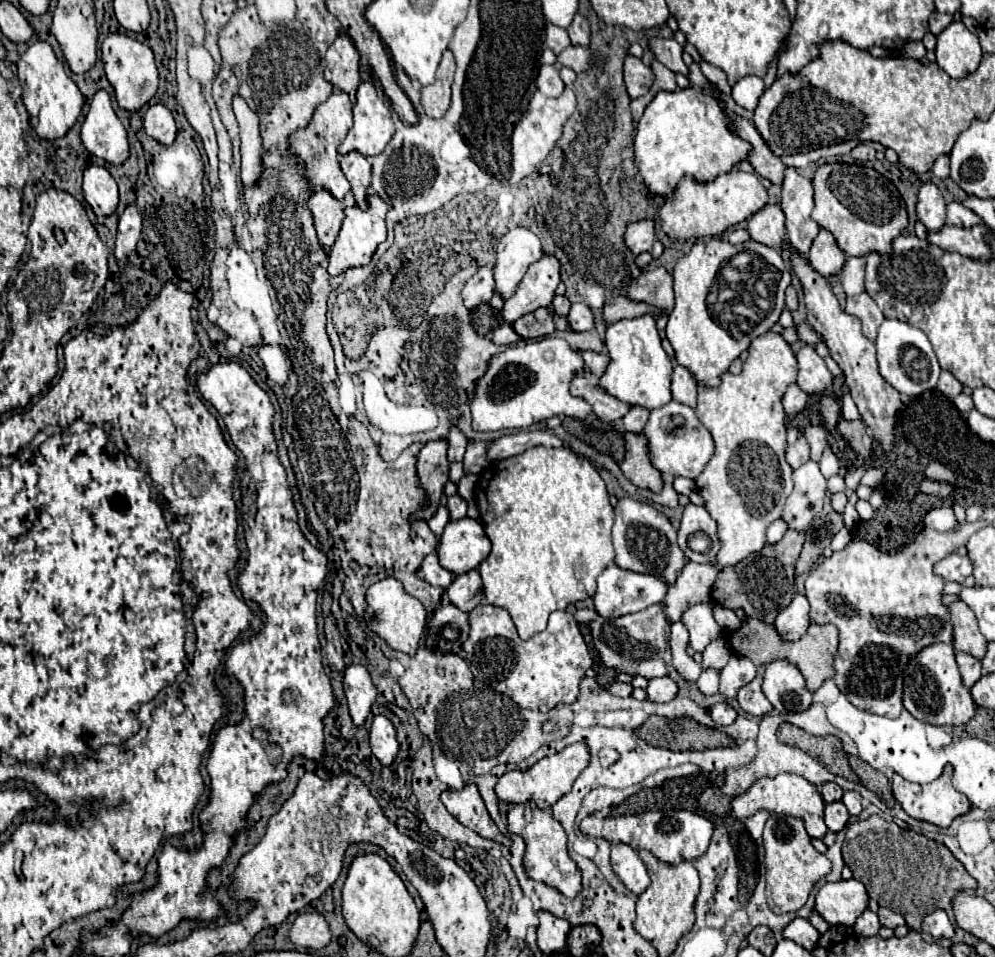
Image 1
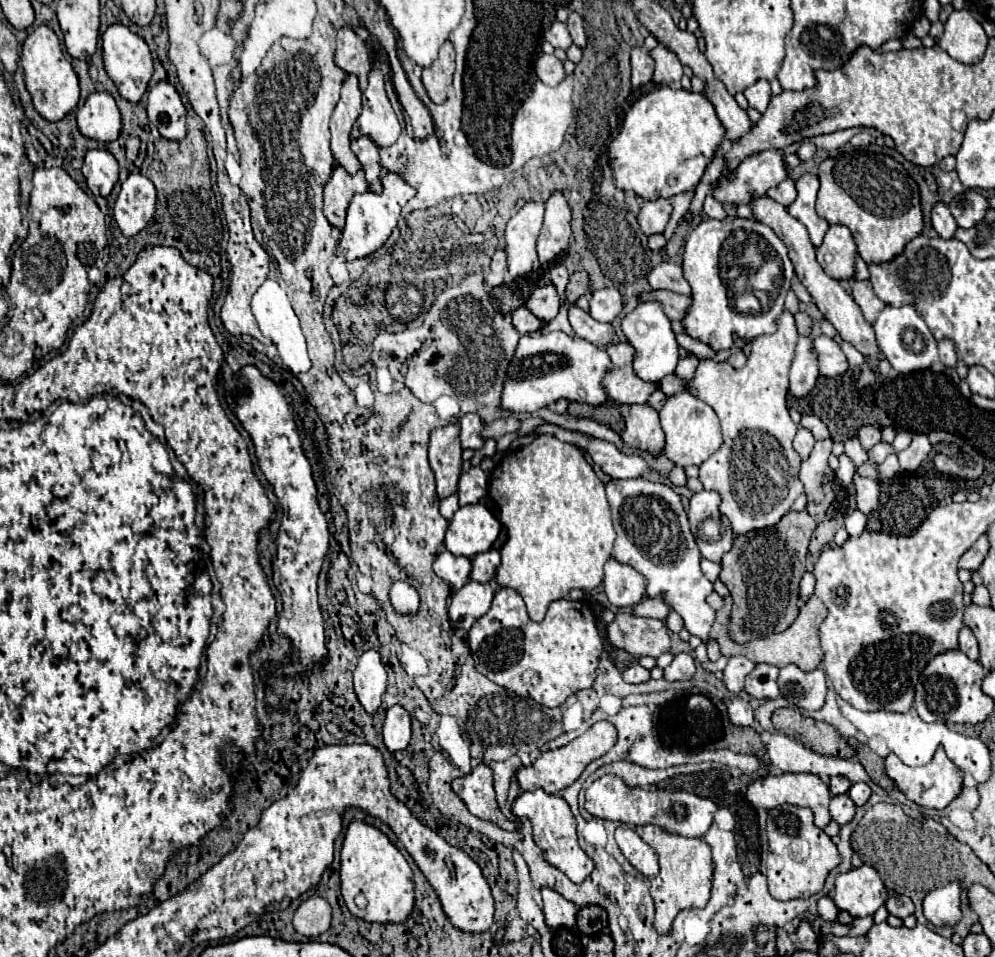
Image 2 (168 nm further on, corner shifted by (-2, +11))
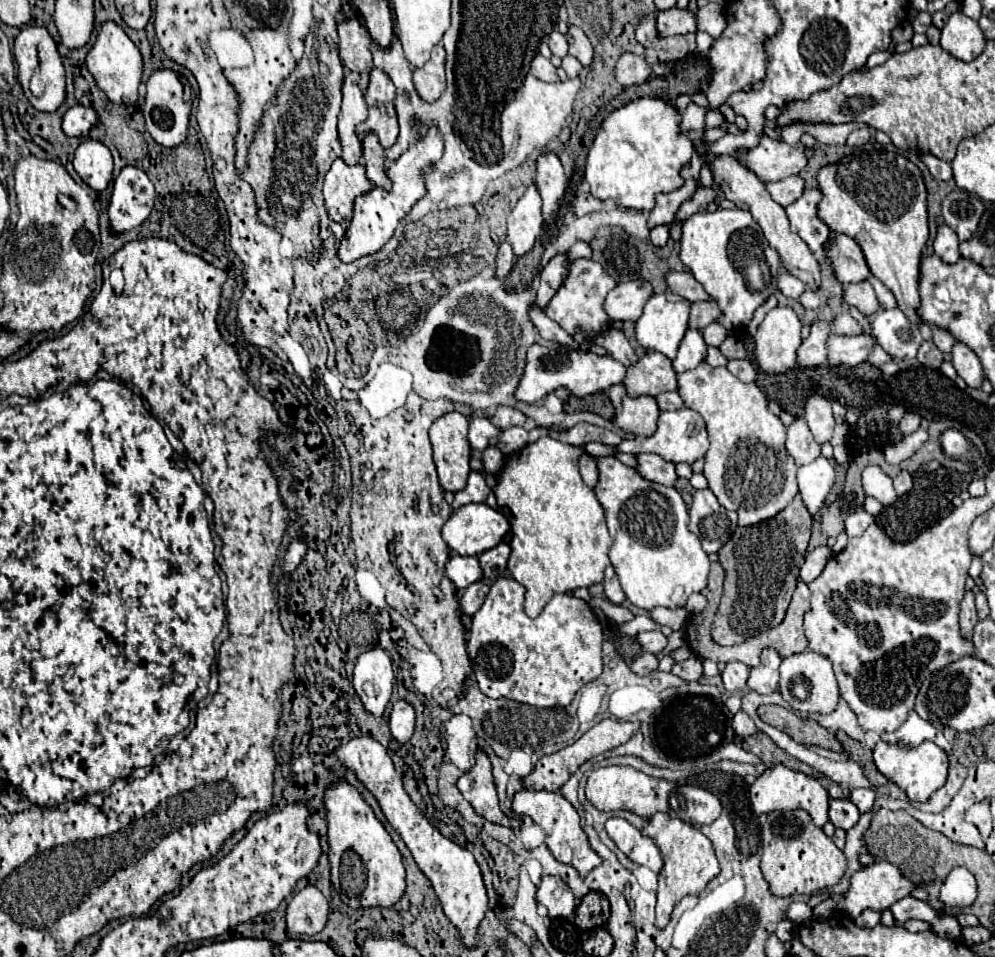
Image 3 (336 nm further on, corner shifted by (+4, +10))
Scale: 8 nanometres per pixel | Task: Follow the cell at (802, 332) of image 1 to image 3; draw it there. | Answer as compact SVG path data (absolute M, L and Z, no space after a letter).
M848 311L836 315L832 321L834 321L834 335L858 335L858 333L862 333L860 325L852 319L852 315Z

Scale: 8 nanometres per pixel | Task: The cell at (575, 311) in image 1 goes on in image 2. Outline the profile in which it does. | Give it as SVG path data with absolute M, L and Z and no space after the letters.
M616 288L596 290L590 296L590 316L598 322L612 322L624 306L624 298Z

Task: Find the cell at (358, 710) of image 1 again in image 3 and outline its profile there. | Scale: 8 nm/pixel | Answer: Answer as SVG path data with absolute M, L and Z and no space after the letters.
M370 649L358 657L352 687L366 711L370 711L376 717L384 713L390 701L392 681L392 661L382 649Z

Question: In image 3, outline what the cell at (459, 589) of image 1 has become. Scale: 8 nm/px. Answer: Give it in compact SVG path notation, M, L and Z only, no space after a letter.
M500 543L496 545L494 549L488 549L486 553L482 553L478 557L480 565L482 565L482 573L484 573L484 579L490 579L494 581L496 577L500 577L506 569L506 561L508 561L508 555L510 555L510 547L508 543Z

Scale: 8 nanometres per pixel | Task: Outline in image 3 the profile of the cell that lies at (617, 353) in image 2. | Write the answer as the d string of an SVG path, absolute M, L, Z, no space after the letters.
M646 353L634 365L628 365L624 385L630 397L656 397L658 393L678 389L670 359L660 353Z

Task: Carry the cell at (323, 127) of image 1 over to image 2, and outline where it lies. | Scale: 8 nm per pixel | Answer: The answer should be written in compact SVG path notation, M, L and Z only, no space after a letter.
M350 74L342 86L342 96L332 116L332 152L336 156L336 164L340 164L352 174L360 170L360 162L350 148L352 142L350 130L360 112L362 112L362 92L358 88L358 78Z

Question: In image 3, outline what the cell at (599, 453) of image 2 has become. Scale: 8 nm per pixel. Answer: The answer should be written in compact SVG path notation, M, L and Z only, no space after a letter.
M636 453L636 463L638 463L638 473L642 477L646 477L648 481L672 487L676 481L676 471L674 471L674 463L664 461L662 457L658 457L656 453Z

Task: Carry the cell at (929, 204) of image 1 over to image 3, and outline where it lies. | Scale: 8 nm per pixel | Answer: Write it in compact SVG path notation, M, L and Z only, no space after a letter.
M938 225L936 239L934 239L934 253L942 257L946 263L954 263L960 259L958 237L948 225Z

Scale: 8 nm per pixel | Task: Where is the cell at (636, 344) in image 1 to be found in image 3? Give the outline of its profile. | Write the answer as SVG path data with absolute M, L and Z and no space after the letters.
M666 291L660 295L652 295L646 305L644 305L644 313L638 317L638 321L634 323L634 335L636 341L646 349L646 351L656 351L666 355L668 359L676 357L678 345L686 333L686 325L688 325L688 311L690 311L690 301Z

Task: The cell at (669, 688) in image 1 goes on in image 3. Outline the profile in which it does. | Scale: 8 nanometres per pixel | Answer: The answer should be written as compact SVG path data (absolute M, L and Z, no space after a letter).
M692 655L686 661L674 663L672 673L678 675L678 677L682 677L684 681L698 681L702 677L702 661L700 661L698 655Z

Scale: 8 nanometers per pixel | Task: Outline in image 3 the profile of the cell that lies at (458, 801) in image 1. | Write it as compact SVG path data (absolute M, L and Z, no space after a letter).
M482 751L476 753L476 765L468 773L464 773L456 785L464 795L464 799L472 805L472 809L480 817L504 827L512 827L514 819L508 819L498 807L498 795L492 779L492 765Z

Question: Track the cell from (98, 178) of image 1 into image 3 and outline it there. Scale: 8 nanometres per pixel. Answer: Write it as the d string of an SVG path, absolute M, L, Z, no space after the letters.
M82 141L72 163L82 181L94 191L104 191L112 181L112 155L100 141Z

